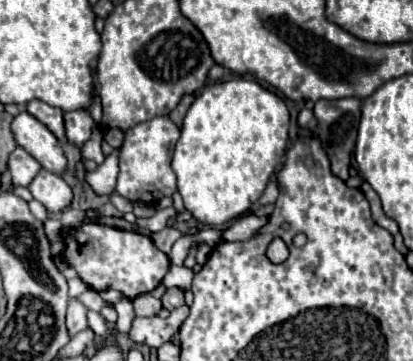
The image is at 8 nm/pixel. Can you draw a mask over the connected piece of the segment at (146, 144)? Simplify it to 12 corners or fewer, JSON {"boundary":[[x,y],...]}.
{"boundary":[[168,117],[128,129],[116,191],[154,205],[176,191],[180,129]]}

